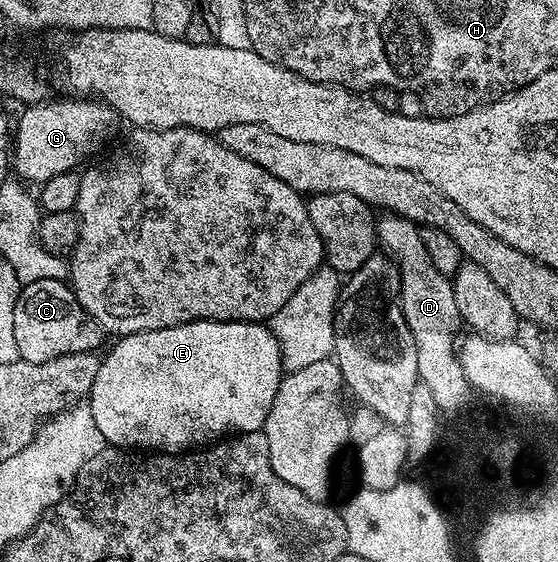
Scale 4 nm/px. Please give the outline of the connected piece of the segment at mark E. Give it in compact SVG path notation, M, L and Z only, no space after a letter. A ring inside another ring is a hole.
M200 319L194 323L180 323L167 329L123 335L116 341L118 343L109 352L104 352L99 365L99 373L95 373L95 385L91 385L87 396L89 412L95 424L99 425L106 444L122 449L148 449L153 453L188 453L194 449L204 448L214 441L224 440L234 433L259 431L264 428L268 411L271 409L272 401L275 399L276 391L283 378L279 341L275 341L275 337L264 322L220 323L214 319Z

